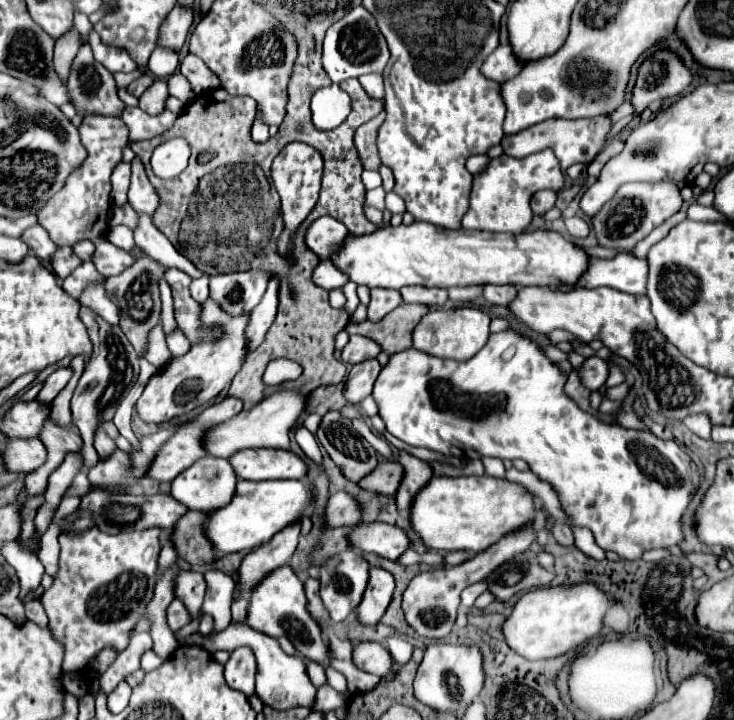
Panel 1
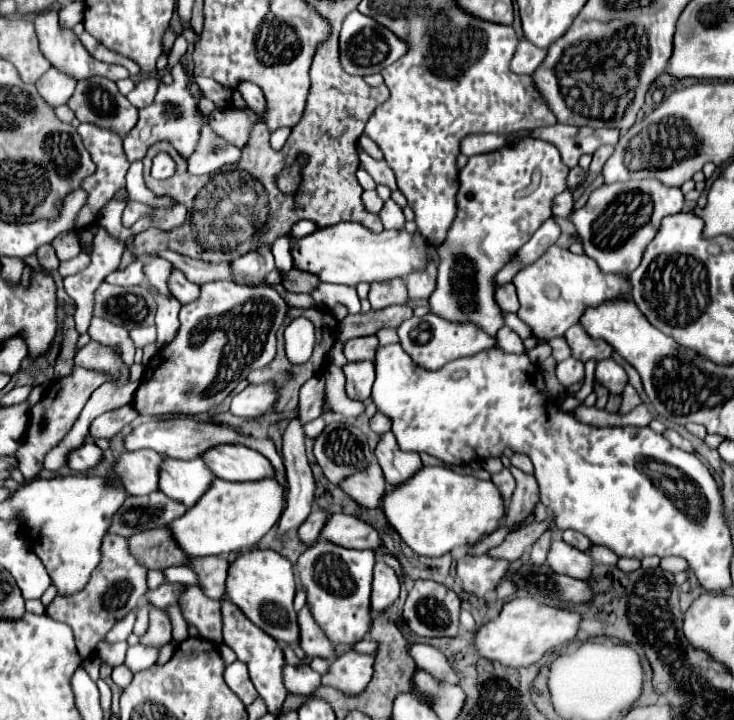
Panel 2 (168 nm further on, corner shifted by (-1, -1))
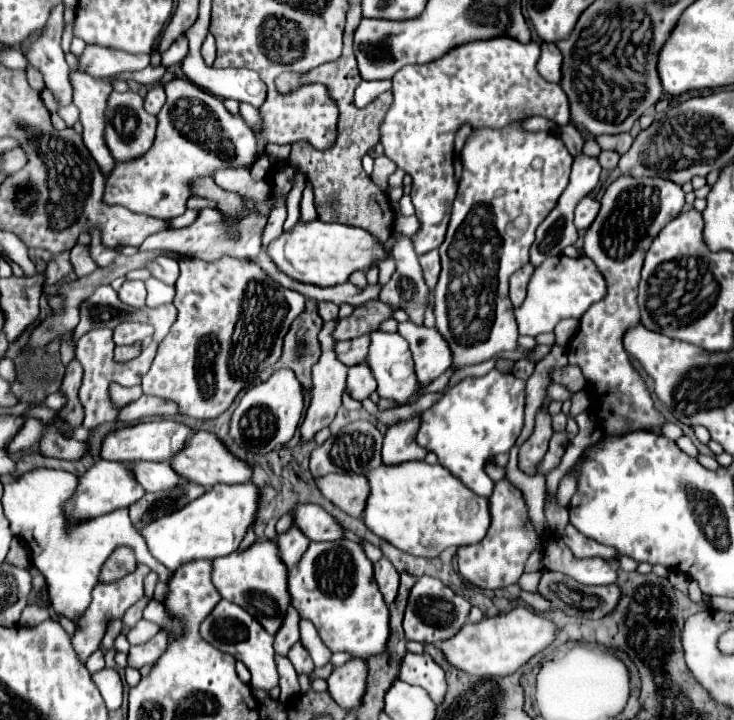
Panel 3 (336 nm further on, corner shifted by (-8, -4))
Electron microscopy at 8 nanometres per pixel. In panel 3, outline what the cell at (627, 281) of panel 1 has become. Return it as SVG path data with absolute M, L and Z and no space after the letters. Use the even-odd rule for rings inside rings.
M562 254L562 256L546 258L546 262L542 262L534 270L528 282L528 296L524 304L514 310L520 334L536 336L542 332L552 332L560 320L566 318L580 320L592 304L606 298L606 292L608 292L606 280L588 256L568 258Z

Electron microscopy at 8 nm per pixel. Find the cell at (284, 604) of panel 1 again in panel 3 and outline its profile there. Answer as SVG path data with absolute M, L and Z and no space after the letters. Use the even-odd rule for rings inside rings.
M264 540L252 544L246 552L234 552L224 558L214 560L214 586L222 594L222 598L242 606L250 612L268 634L276 634L288 614L290 592L288 592L288 568L280 558L280 550L276 542Z

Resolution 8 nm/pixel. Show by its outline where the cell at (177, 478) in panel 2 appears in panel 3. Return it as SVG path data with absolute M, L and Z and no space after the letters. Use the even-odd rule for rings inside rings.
M136 462L134 474L146 492L174 490L186 482L168 462Z

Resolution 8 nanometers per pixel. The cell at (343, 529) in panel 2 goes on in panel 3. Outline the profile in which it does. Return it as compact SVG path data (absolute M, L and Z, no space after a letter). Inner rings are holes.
M302 504L296 508L294 524L310 538L310 540L342 540L344 538L344 528L338 524L332 514L328 514L322 506L316 504Z

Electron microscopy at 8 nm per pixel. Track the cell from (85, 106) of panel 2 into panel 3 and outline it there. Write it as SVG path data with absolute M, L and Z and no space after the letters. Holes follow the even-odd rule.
M112 92L108 96L108 104L104 110L104 140L106 146L112 154L114 160L132 160L142 156L154 140L154 132L156 132L156 118L152 114L146 114L144 106L142 106L142 96L136 92Z

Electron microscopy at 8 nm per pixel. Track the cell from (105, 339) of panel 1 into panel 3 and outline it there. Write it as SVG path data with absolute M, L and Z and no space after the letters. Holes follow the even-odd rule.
M74 246L72 248L72 264L74 264L74 274L78 276L78 278L84 278L84 276L88 276L96 266L94 266L94 262L88 258L88 252L82 248L82 246Z

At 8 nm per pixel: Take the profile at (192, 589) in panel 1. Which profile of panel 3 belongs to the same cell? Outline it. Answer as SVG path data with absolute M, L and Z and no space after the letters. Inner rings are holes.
M144 596L144 598L140 598L140 602L136 602L126 614L124 614L124 618L122 618L122 622L124 622L124 626L126 628L132 628L140 618L142 618L142 610L146 608L146 604L150 602L152 598L148 598L148 596Z

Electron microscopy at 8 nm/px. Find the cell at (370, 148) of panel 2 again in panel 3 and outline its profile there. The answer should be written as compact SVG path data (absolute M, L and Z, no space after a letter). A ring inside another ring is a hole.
M378 156L376 160L374 160L374 172L372 172L372 182L378 186L378 188L386 188L386 180L388 180L388 176L392 174L396 170L396 164L390 160L390 158L386 158L386 156Z

